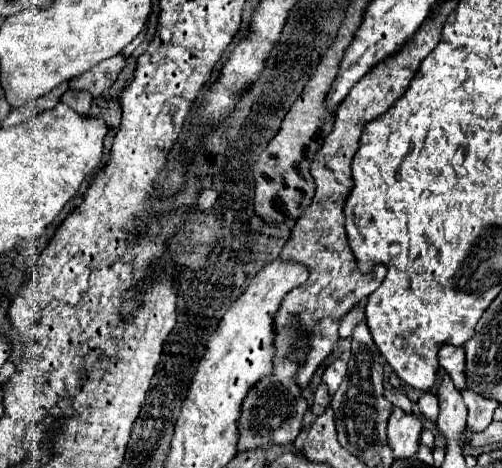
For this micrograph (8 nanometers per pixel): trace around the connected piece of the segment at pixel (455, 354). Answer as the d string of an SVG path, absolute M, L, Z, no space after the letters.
M444 345L440 349L438 361L440 361L440 367L450 375L456 389L464 391L466 389L466 357L464 357L464 349Z

